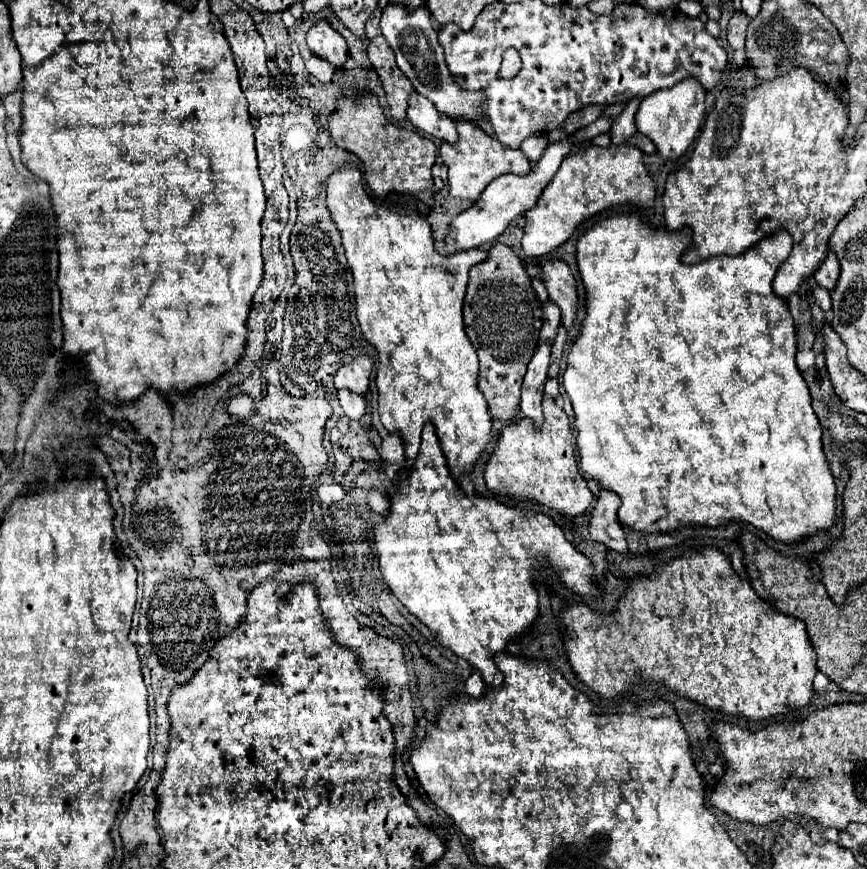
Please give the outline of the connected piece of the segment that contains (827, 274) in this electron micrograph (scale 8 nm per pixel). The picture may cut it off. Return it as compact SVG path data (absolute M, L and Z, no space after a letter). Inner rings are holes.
M829 252L829 256L825 258L825 262L821 264L819 272L815 272L815 280L821 288L825 290L833 290L837 286L837 280L839 280L839 274L841 274L841 268L839 268L839 260L833 252Z

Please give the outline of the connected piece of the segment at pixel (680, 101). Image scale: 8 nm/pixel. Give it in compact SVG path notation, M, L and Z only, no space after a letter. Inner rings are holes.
M695 78L681 80L673 88L659 90L643 98L635 114L637 130L653 140L659 156L665 160L677 160L683 156L683 152L695 140L703 120L705 120L705 90Z

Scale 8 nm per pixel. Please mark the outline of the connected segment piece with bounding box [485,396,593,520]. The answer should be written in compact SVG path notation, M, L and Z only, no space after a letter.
M545 396L543 400L543 414L545 422L539 432L535 432L531 420L511 422L501 432L497 448L485 468L485 482L487 488L497 496L533 500L571 520L585 514L593 502L593 494L577 466L575 438L567 414L551 396Z

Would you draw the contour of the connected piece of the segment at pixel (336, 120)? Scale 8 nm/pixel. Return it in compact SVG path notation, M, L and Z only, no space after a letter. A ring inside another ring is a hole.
M367 94L359 102L343 100L341 108L329 118L329 132L339 148L355 154L365 164L365 180L379 198L385 198L391 192L399 192L421 200L429 208L435 204L431 168L437 158L437 146L417 132L393 126L385 118L383 108L375 96Z

